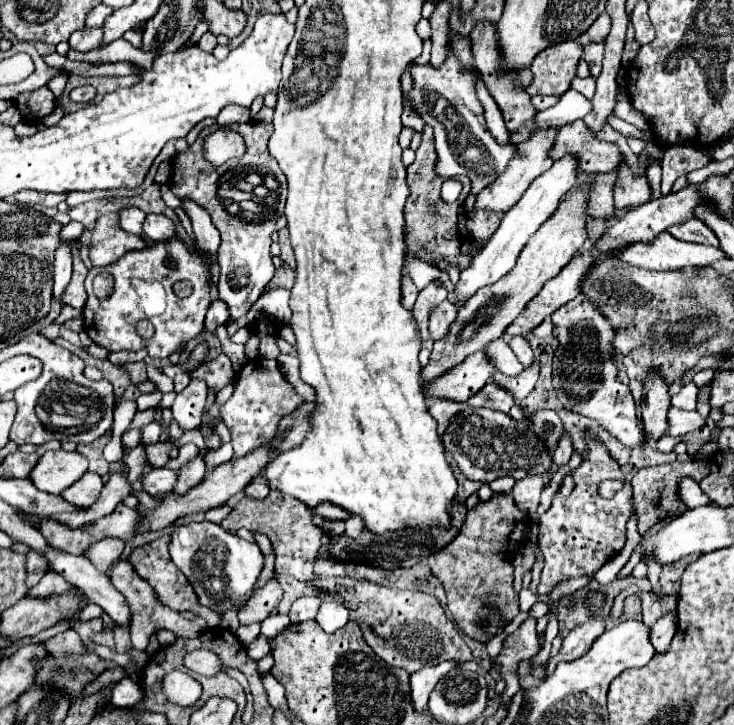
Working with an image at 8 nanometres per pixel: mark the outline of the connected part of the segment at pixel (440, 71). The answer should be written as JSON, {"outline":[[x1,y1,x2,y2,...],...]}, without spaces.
{"outline":[[452,50,448,52,448,58,442,66,434,68,432,64,424,66,412,66,410,74,414,80,412,90,412,104,416,106,418,114,434,128,436,138,436,174,442,174,446,178,454,176,468,176,472,180,472,194,478,194,482,188,494,182,494,178,506,168,508,160,514,156,512,144,498,144,492,134,488,132,482,116,482,104,478,102,474,94,472,74,460,70,460,62,454,60]]}

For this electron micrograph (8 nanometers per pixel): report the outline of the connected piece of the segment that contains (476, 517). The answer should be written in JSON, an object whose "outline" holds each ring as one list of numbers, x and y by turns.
{"outline":[[494,494,494,498,486,502,480,500,476,508,470,508,456,540,428,558,432,574,444,584,448,608,458,628,474,640,488,642,488,636,478,622,478,610,482,602,492,602,500,606,508,622,520,612,518,594,512,588,514,568,510,560,526,538,528,524,530,520,516,508,516,502,510,494]]}

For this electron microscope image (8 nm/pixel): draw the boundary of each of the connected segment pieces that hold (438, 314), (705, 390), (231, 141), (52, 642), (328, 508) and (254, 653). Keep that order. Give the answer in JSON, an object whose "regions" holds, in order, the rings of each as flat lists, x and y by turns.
{"regions":[[[444,300,436,310,432,310,430,334,434,340,440,340,440,338,444,338,444,334,448,334,448,326,452,322,456,322,456,314,458,314,458,308,454,304,450,304,448,300]],[[712,382,706,384,706,386,702,386,700,392,698,392,698,406,696,406,696,410,698,410,704,418,706,418,708,412,710,412,710,388,712,388]],[[220,128,218,132,206,138,204,150,206,150,204,158,214,166,220,166,226,160,240,158,244,154,244,140,238,132,232,132,230,128]],[[66,630,58,636,54,636,44,642,47,650,54,652,54,650,60,650,60,654,64,656,70,656,70,654,84,654,86,652,86,646,82,644,80,636,74,632,74,630]],[[320,504,320,506,314,508,312,512,320,514,320,516,326,518,326,520,346,520,346,518,350,518,350,514,344,514,344,510,342,510,342,508,338,510,334,504]],[[258,636,258,638,248,646,248,656,250,656,252,660,264,658,268,652,270,652,270,646,268,646,268,642,266,642,264,636]]]}

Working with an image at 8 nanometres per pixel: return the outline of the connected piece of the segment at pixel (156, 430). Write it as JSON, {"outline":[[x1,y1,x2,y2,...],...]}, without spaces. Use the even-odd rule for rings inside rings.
{"outline":[[150,422,150,424,142,426,140,430,142,430,142,438,140,438,142,446,158,442,158,438,160,438,160,424,158,422]]}

